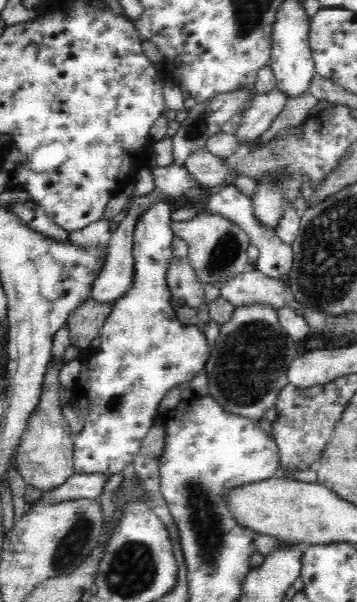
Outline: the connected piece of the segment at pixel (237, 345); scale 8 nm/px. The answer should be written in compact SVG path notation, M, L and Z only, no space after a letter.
M239 305L234 308L232 317L219 329L216 345L211 351L209 361L204 367L209 379L210 396L223 409L247 416L257 422L265 410L273 408L279 392L288 384L287 370L299 355L295 340L288 336L279 324L276 310L268 305Z

